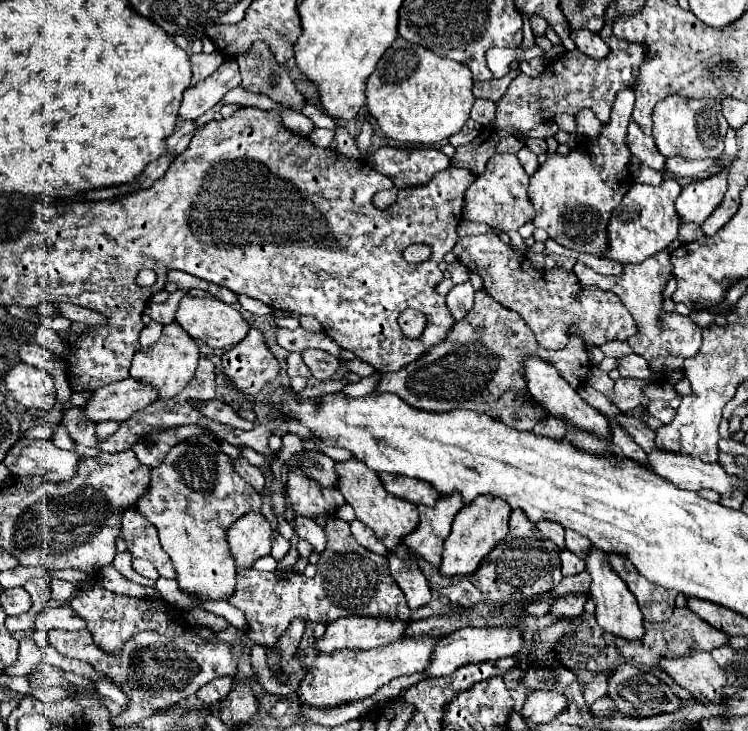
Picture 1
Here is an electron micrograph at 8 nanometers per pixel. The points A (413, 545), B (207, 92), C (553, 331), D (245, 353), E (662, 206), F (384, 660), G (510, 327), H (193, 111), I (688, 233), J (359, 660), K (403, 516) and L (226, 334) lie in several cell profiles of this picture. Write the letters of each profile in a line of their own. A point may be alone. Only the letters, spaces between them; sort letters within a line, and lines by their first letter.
A
B H
C
D
E
F J
G
I
K
L

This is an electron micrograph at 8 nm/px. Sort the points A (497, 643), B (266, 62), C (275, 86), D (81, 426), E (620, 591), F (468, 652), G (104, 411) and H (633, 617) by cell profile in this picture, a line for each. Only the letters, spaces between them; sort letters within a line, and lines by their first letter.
A F
B C
D
E H
G

